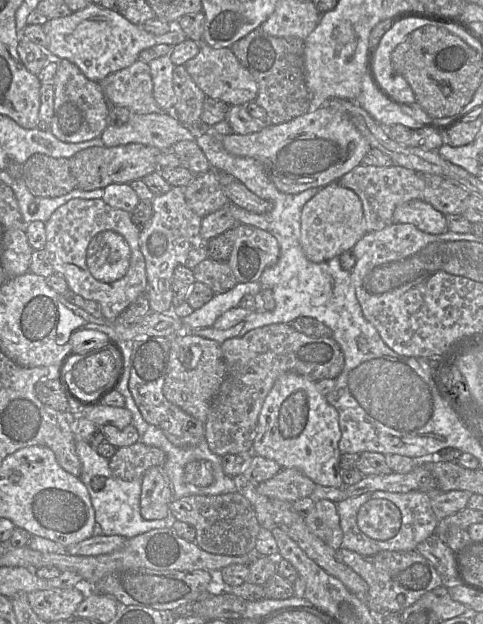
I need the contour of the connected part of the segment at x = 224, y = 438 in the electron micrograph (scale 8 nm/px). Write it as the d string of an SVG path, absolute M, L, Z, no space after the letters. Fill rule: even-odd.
M276 323L248 331L243 336L227 339L222 345L226 376L213 400L205 423L209 448L218 456L252 452L259 414L275 381L285 373L306 376L314 382L336 379L344 367L344 353L333 337L312 337L297 331L291 324Z

